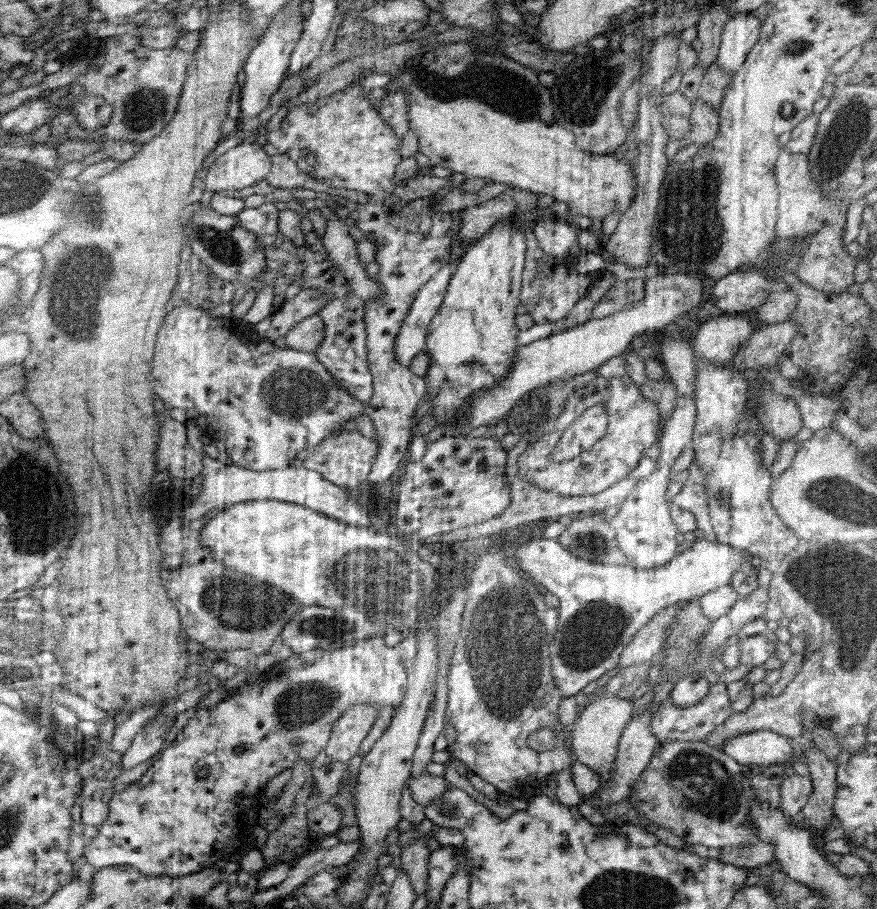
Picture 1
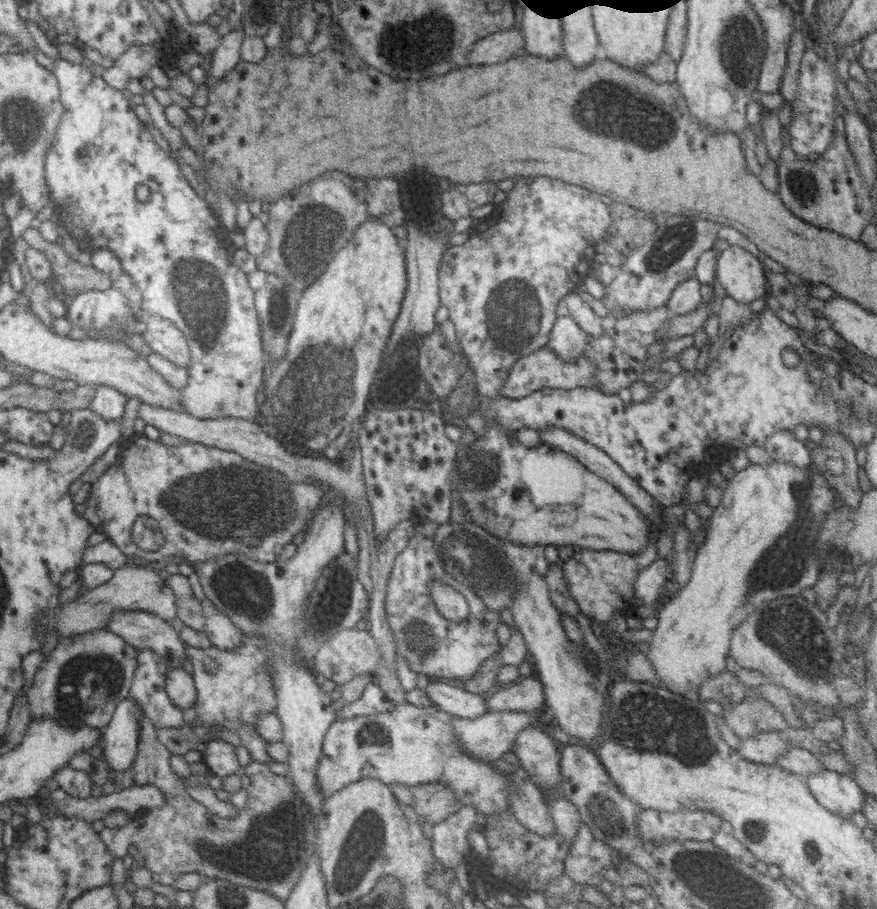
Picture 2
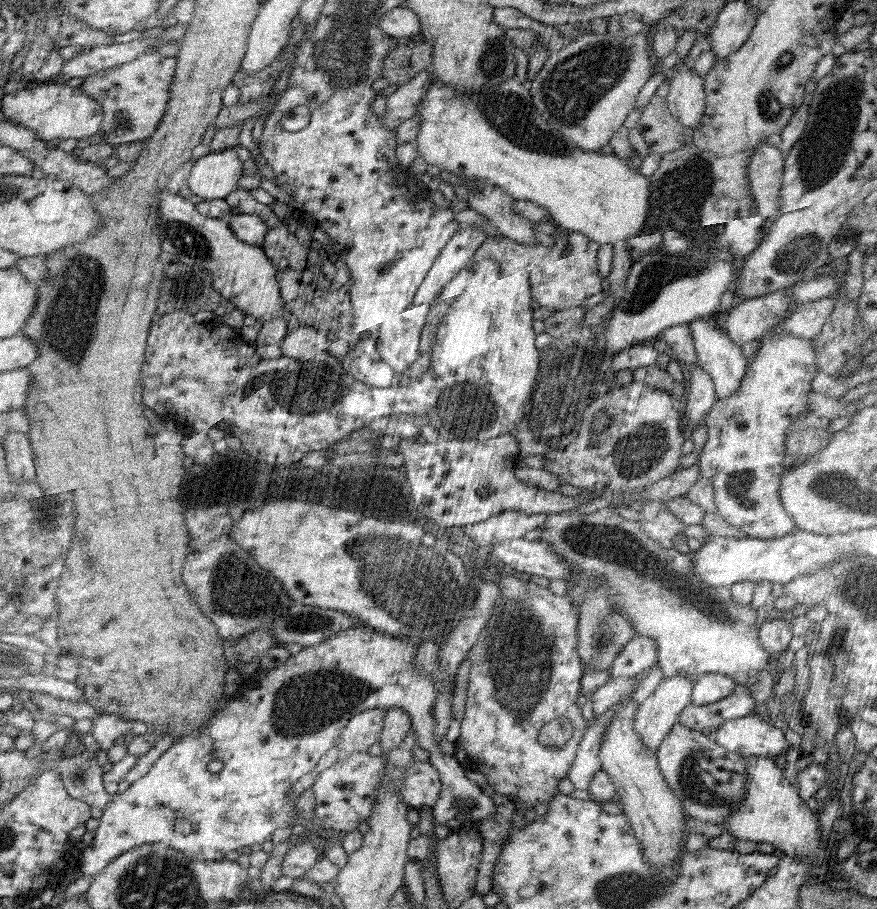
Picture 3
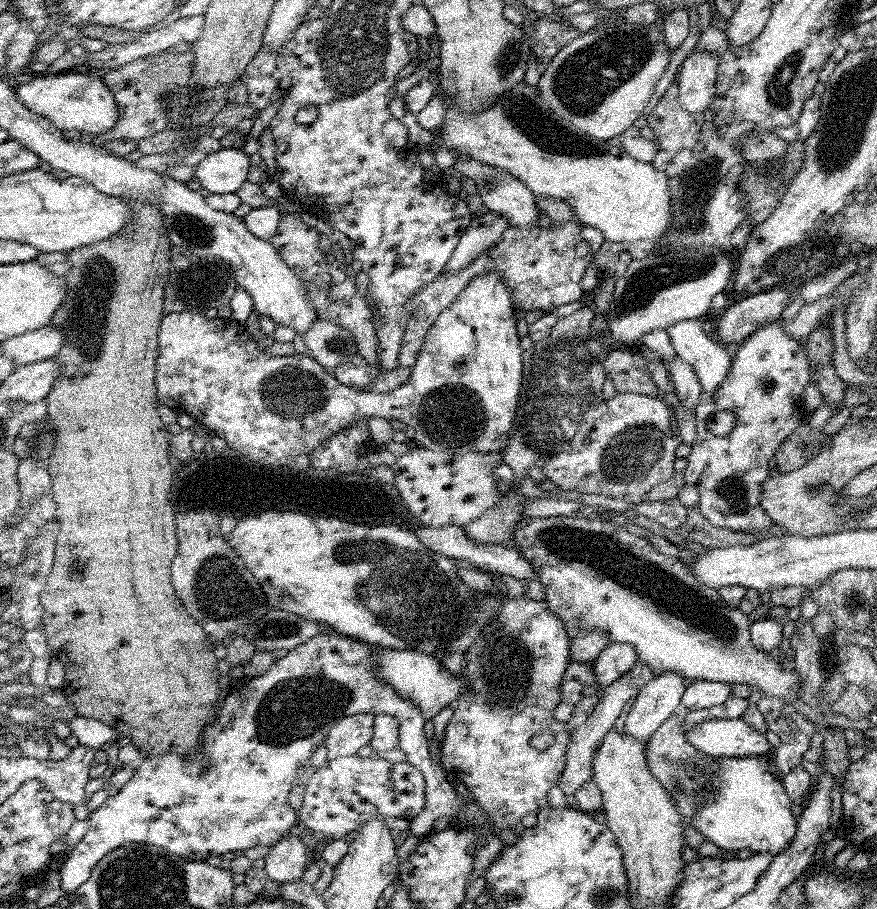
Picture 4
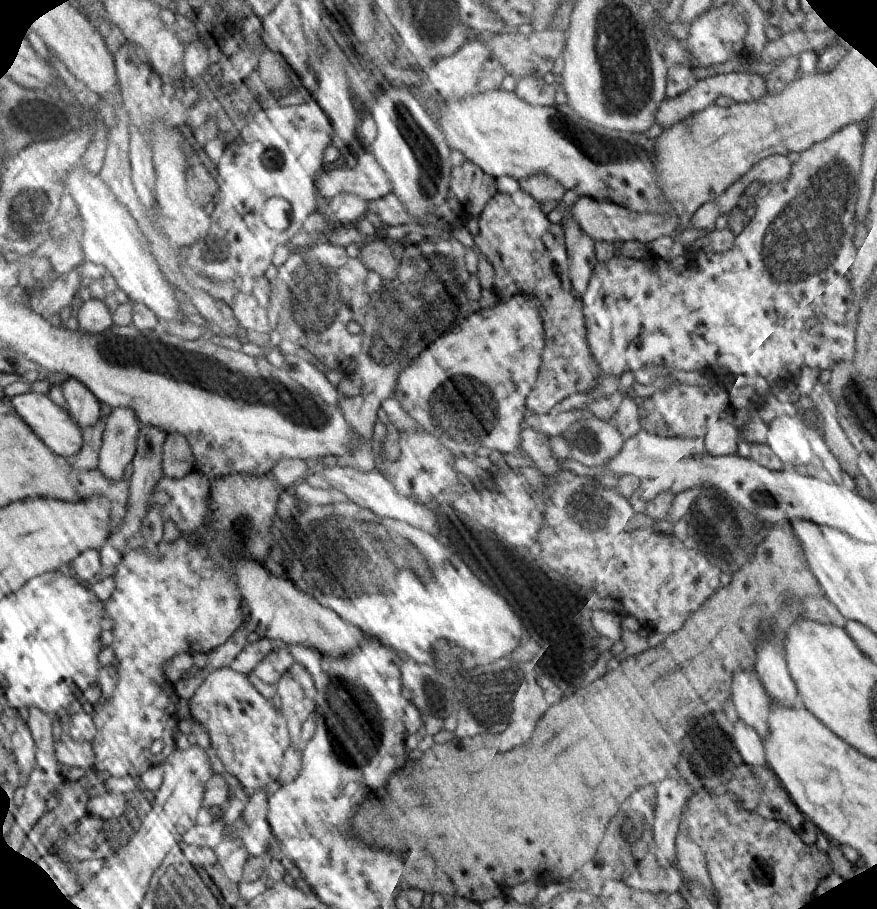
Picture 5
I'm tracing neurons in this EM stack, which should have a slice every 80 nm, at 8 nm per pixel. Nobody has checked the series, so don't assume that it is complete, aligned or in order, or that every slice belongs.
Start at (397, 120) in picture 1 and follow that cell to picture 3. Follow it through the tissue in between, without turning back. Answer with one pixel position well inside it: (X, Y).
(402, 104)

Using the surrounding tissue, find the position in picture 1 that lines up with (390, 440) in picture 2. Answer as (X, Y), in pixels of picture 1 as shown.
(428, 504)

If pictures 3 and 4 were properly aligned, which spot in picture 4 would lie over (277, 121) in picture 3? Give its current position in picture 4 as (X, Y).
(291, 116)

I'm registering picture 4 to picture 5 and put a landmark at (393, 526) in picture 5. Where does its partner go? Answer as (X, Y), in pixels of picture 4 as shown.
(413, 548)

